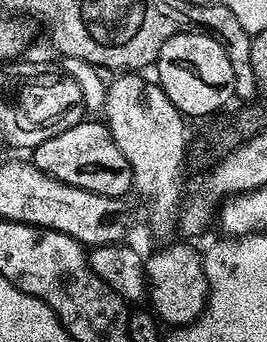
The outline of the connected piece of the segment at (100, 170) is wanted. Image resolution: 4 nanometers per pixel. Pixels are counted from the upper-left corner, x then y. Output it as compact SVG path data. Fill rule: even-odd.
M85 118L80 123L70 126L70 130L62 130L62 134L54 134L54 138L46 138L46 142L35 145L31 149L31 163L38 170L53 176L58 182L64 182L74 188L90 190L103 196L123 197L123 192L131 193L132 167L126 162L126 154L118 150L107 123L100 124L96 118Z

